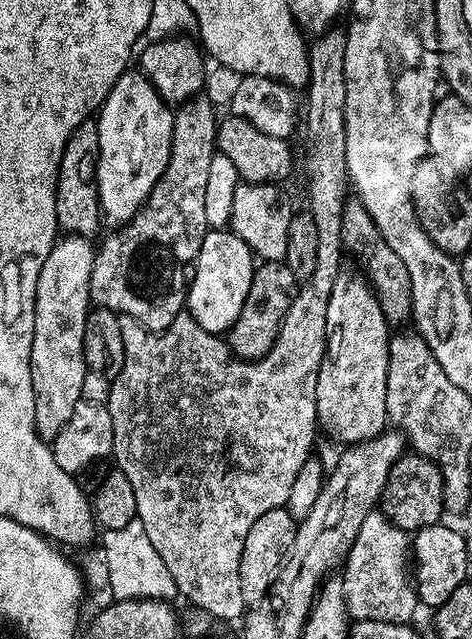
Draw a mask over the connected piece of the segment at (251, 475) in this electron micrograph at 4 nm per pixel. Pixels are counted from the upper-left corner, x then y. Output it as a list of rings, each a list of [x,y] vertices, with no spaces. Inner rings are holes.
[[[331,27],[325,33],[317,34],[309,42],[310,51],[310,83],[305,86],[306,93],[306,181],[310,184],[310,205],[308,212],[316,223],[316,267],[312,267],[312,275],[297,286],[292,303],[284,315],[284,323],[280,327],[274,346],[264,356],[255,361],[246,361],[230,350],[229,345],[217,333],[204,331],[196,319],[192,319],[189,311],[176,315],[176,319],[162,333],[155,333],[141,325],[139,318],[134,315],[119,316],[120,336],[124,338],[124,367],[109,382],[110,393],[105,401],[105,407],[112,415],[112,435],[114,448],[112,450],[113,464],[124,475],[128,475],[128,483],[132,483],[132,491],[136,494],[137,518],[148,533],[149,542],[155,547],[157,554],[163,559],[168,571],[175,579],[177,592],[186,596],[191,606],[203,608],[221,621],[234,621],[243,616],[248,602],[243,599],[240,591],[240,555],[244,551],[244,539],[252,528],[252,523],[264,515],[264,511],[283,508],[289,499],[292,483],[300,472],[306,460],[312,457],[310,447],[314,443],[314,428],[319,428],[318,408],[316,407],[316,379],[320,371],[320,363],[326,354],[326,320],[328,319],[328,299],[332,295],[332,283],[336,283],[336,275],[340,272],[342,253],[342,212],[346,209],[348,200],[348,178],[346,176],[346,80],[344,79],[344,51],[346,50],[346,30],[342,27]]]

